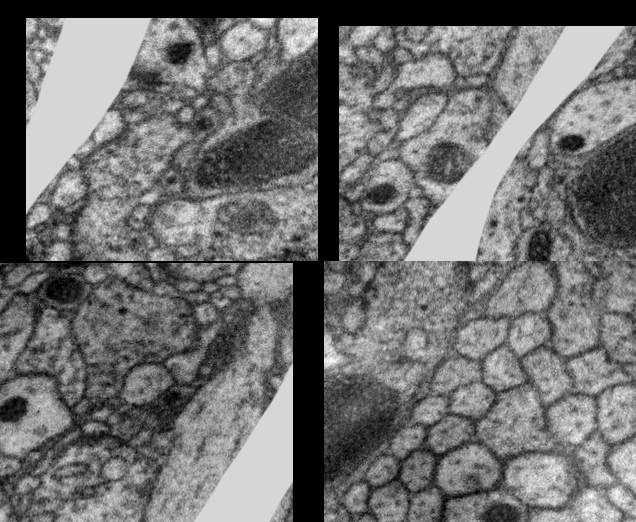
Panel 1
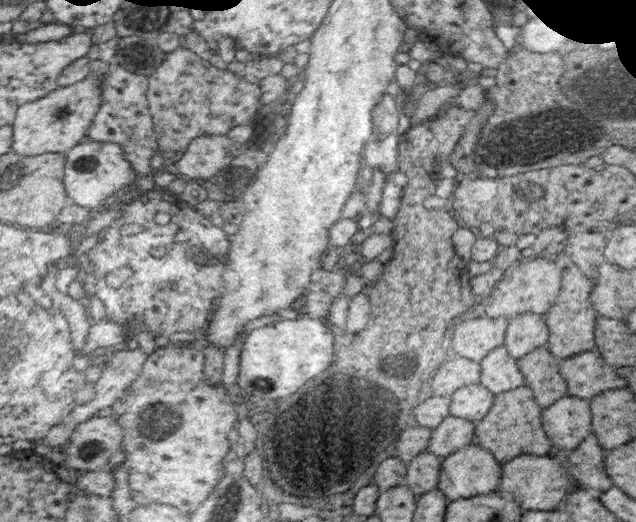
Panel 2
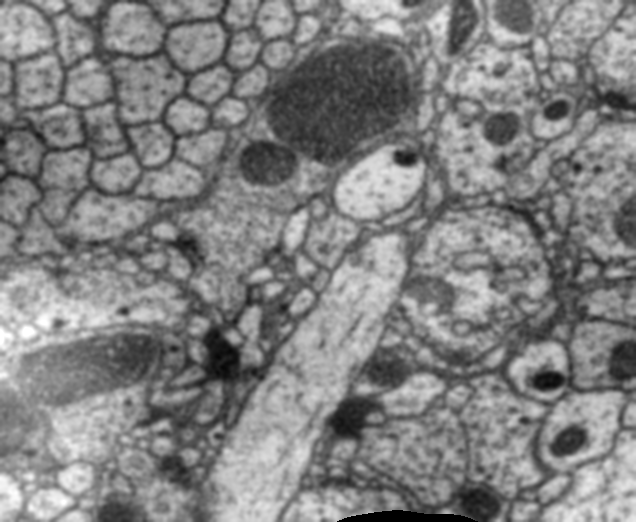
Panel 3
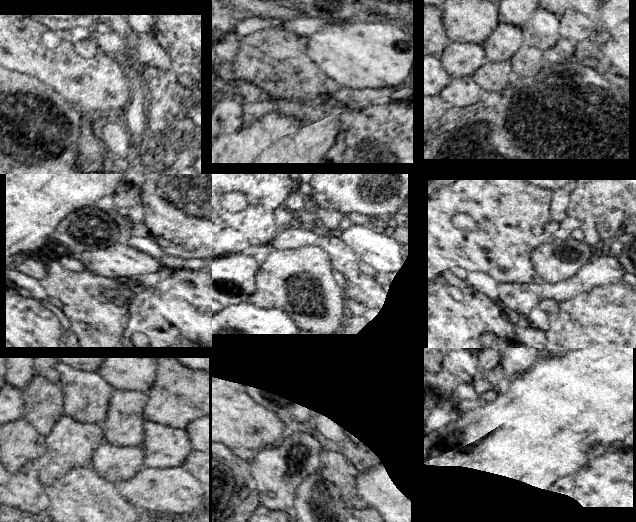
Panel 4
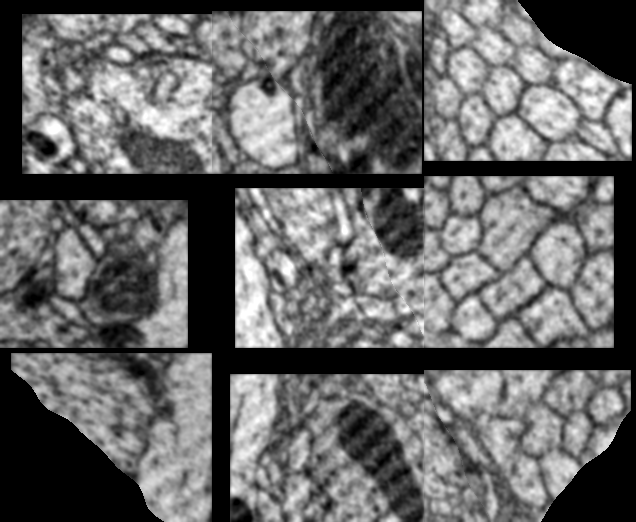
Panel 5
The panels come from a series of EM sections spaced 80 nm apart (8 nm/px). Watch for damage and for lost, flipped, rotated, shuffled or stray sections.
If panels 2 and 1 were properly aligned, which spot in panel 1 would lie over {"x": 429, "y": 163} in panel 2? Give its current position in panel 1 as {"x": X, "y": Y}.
{"x": 121, "y": 186}

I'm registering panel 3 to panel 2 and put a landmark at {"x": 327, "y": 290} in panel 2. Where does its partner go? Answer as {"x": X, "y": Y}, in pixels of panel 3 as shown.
{"x": 325, "y": 249}

